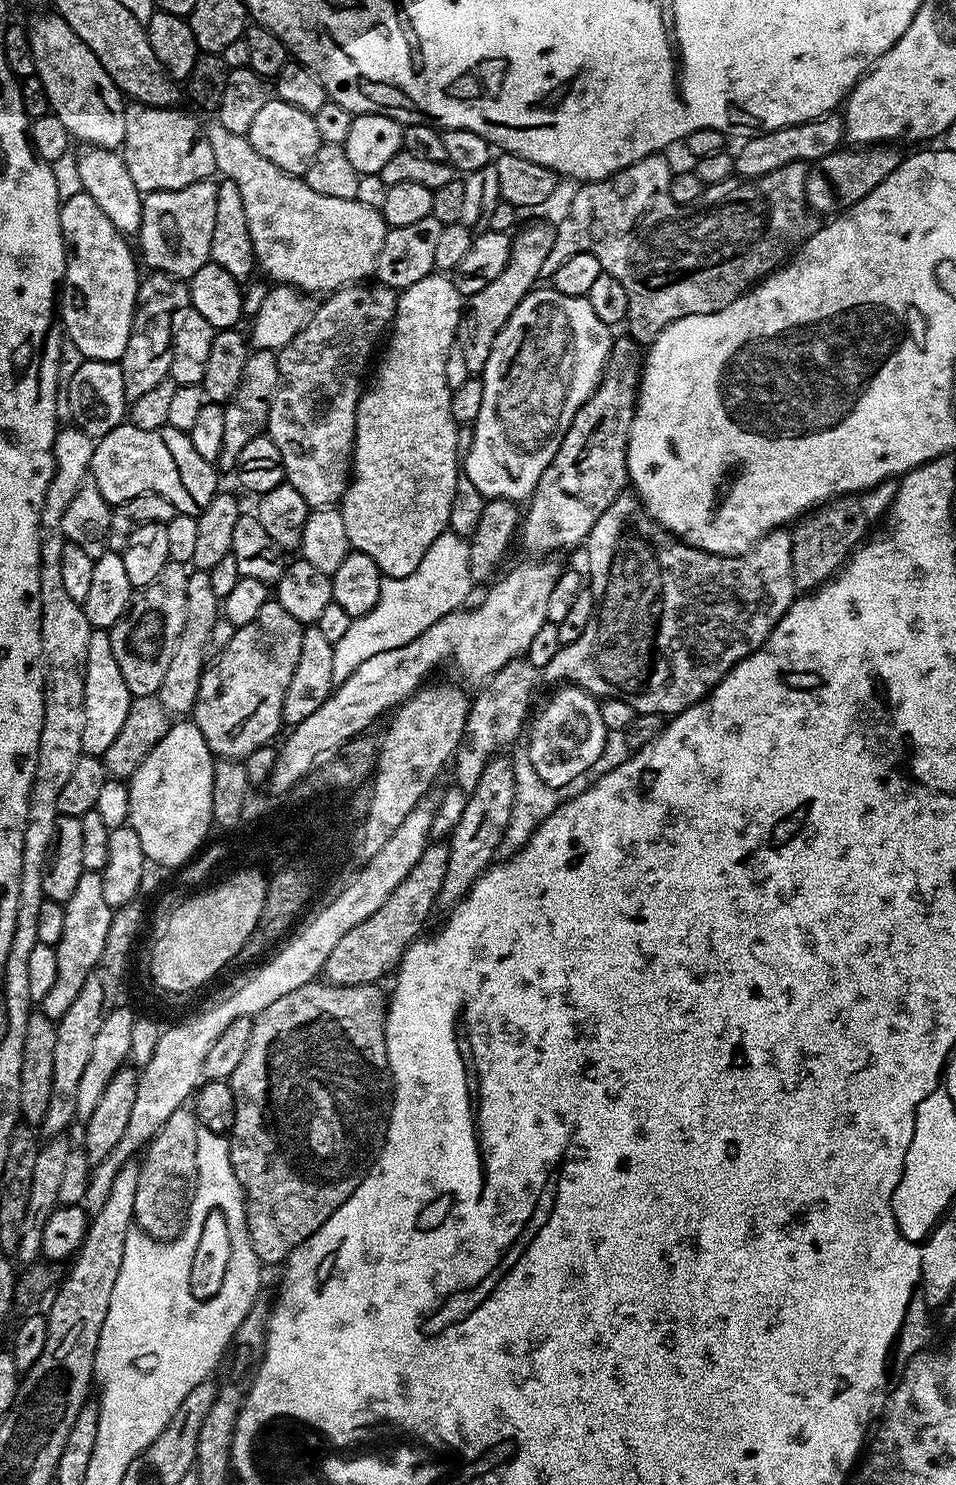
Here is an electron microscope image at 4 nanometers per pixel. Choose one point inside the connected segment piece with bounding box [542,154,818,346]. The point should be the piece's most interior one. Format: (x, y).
(676, 260)

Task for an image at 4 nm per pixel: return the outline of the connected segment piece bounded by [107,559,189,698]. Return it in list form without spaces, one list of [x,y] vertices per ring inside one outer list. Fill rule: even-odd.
[[[169,559],[168,565],[156,579],[156,584],[160,586],[135,589],[126,614],[122,614],[122,618],[107,629],[114,658],[118,658],[122,678],[126,681],[126,690],[130,690],[133,698],[155,696],[160,691],[162,678],[174,659],[174,649],[178,647],[182,622],[186,622],[186,594],[180,586],[188,580],[188,574],[189,569],[184,562]],[[163,584],[176,584],[176,588],[160,588]]]

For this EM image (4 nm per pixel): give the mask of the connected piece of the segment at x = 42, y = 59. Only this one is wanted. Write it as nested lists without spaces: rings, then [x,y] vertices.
[[[55,14],[38,17],[32,25],[27,25],[26,31],[36,76],[42,86],[46,86],[51,115],[57,116],[62,126],[66,126],[69,137],[76,139],[77,136],[80,142],[99,148],[119,149],[126,134],[126,100],[90,46]]]

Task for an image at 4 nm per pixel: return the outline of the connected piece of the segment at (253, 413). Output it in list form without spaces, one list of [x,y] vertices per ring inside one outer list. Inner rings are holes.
[[[257,348],[249,351],[246,370],[242,370],[242,382],[238,382],[238,390],[223,405],[226,414],[226,431],[222,437],[222,454],[218,461],[221,473],[231,473],[238,462],[238,454],[254,438],[265,435],[270,406],[280,386],[280,357],[273,349]]]

